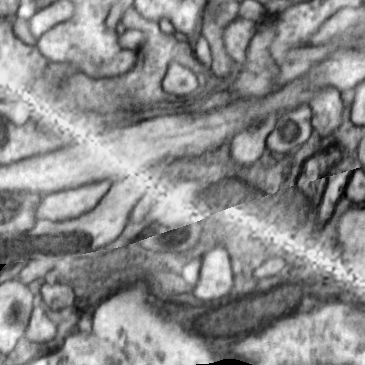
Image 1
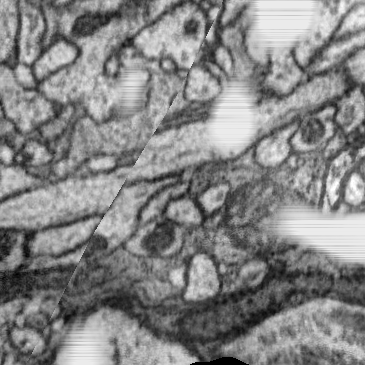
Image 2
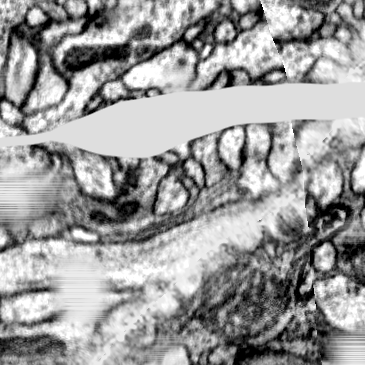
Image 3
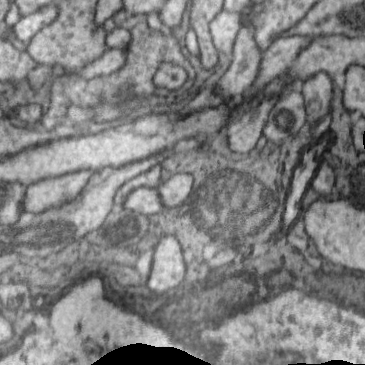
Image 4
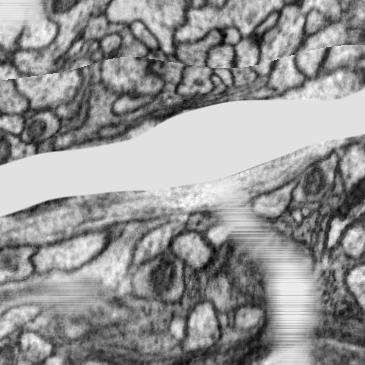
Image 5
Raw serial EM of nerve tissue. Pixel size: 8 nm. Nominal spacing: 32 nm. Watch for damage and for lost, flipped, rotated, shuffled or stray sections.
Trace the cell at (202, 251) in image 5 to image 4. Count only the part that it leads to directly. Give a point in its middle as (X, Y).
(147, 202)

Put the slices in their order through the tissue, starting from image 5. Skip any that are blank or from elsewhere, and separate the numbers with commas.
5, 3, 2, 1, 4

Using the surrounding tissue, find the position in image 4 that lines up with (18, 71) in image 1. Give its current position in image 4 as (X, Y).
(12, 72)

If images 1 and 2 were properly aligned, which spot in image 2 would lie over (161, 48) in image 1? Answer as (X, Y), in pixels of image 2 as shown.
(163, 85)

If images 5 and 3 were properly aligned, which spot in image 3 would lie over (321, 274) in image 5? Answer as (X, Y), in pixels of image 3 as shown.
(297, 313)

